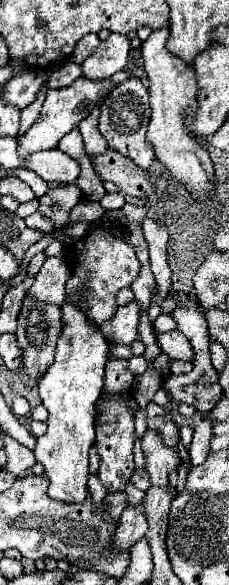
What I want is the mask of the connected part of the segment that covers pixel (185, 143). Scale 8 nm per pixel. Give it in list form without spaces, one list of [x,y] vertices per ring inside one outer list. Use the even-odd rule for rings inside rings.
[[[169,28],[153,30],[147,42],[143,42],[143,68],[149,78],[149,102],[151,102],[151,122],[147,128],[147,140],[153,146],[157,158],[171,170],[171,174],[191,188],[191,198],[205,198],[209,194],[213,180],[213,162],[209,154],[197,144],[193,134],[185,128],[181,114],[193,112],[197,108],[197,82],[193,68],[181,58],[165,48]]]

